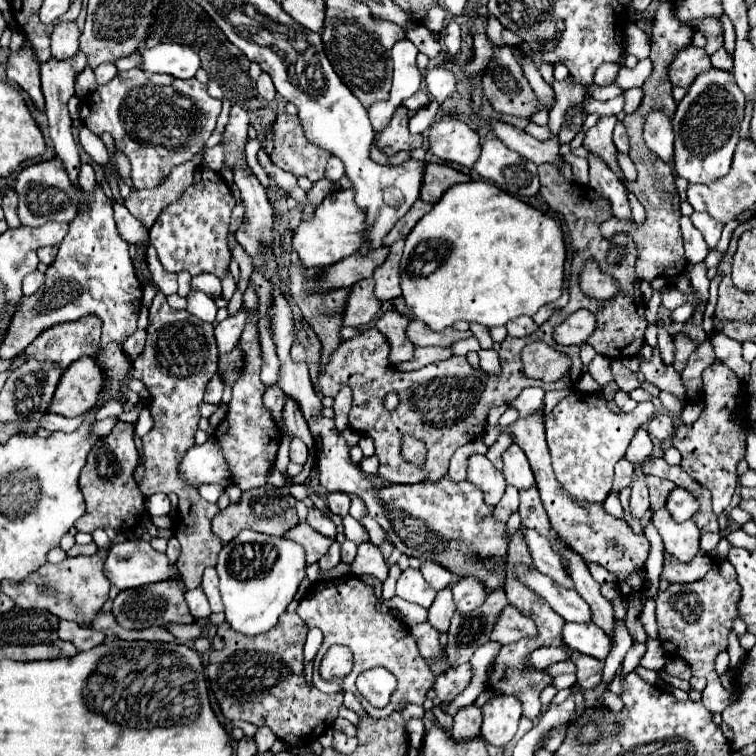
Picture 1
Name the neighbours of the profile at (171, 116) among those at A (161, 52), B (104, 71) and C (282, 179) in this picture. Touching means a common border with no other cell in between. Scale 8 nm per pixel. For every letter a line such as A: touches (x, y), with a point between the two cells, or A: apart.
A: touches (167, 73)
B: touches (109, 80)
C: apart

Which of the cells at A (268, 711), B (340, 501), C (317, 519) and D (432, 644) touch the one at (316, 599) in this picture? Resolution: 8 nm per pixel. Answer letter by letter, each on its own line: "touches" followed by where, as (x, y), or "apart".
A: touches (325, 692)
B: apart
C: apart
D: touches (416, 643)

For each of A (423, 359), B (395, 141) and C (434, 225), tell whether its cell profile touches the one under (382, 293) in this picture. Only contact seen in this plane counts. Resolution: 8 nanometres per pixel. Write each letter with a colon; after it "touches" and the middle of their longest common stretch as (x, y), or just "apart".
A: apart
B: apart
C: touches (399, 268)

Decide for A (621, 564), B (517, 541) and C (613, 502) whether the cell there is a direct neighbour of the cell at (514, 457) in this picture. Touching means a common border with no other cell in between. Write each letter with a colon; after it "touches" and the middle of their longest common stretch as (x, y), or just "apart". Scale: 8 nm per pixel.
A: touches (528, 461)
B: apart
C: apart

